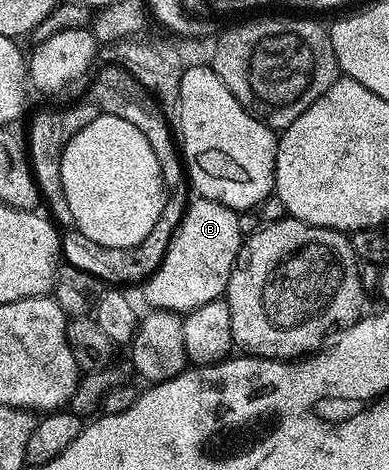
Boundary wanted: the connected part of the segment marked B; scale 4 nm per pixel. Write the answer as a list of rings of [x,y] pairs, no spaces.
[[[207,198],[191,201],[158,270],[144,283],[147,307],[189,312],[223,297],[243,241],[235,211]]]

